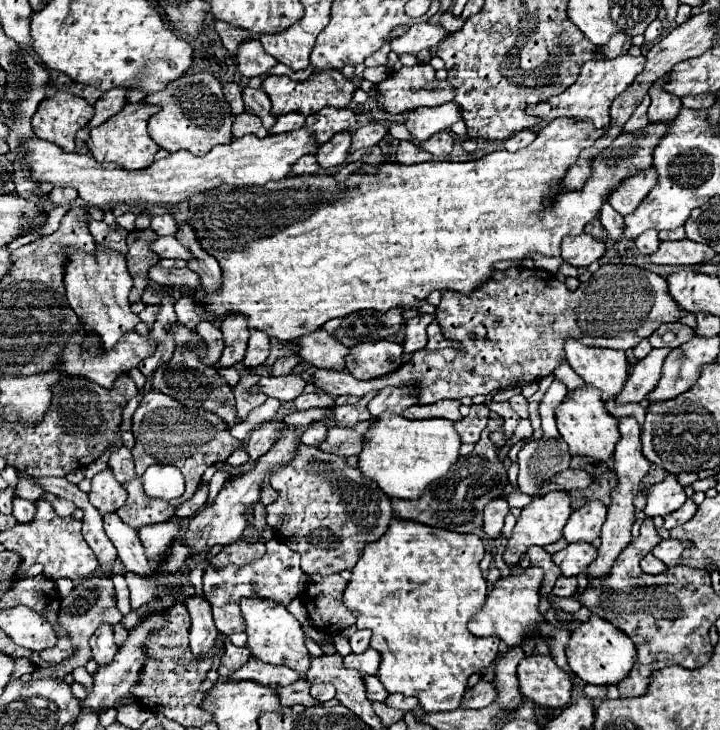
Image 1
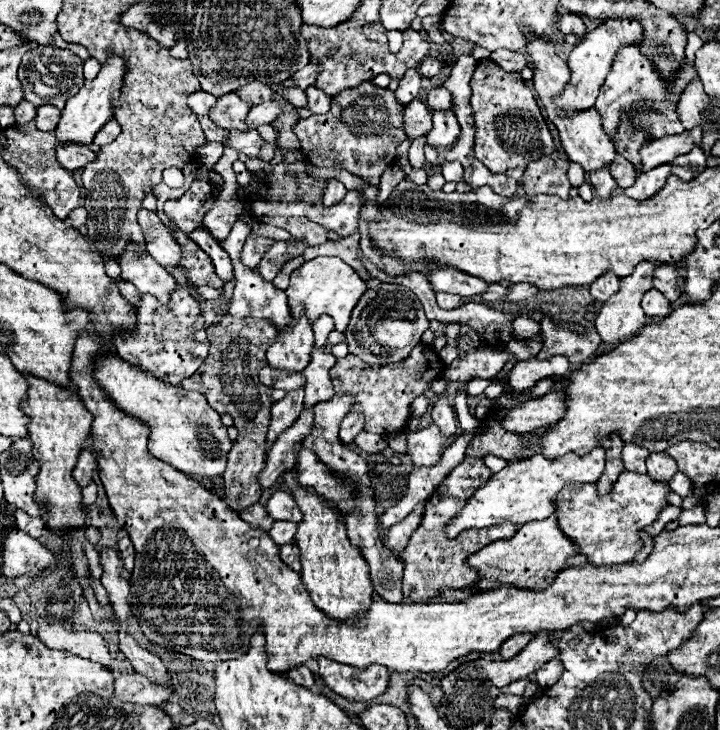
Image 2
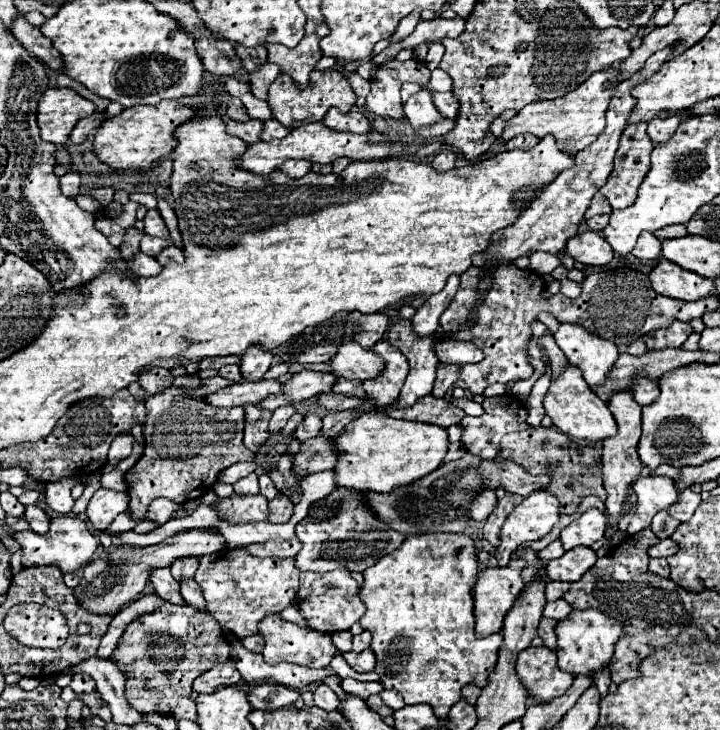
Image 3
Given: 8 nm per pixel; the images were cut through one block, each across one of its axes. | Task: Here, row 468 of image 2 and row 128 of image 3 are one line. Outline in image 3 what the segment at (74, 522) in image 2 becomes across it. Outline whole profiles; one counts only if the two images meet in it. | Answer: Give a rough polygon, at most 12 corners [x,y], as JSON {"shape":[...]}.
{"shape":[[72,88],[38,102],[40,138],[64,146],[96,104]]}

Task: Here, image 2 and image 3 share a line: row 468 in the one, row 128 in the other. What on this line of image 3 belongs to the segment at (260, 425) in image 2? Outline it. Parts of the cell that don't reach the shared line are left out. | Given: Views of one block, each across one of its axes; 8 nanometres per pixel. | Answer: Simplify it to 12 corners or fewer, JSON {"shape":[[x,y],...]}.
{"shape":[[226,120],[226,132],[246,144],[258,142],[262,122]]}

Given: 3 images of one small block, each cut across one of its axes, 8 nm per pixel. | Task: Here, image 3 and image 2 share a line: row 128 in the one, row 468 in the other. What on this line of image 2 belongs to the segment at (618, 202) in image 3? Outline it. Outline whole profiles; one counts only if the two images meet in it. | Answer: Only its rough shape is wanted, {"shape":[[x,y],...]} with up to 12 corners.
{"shape":[[636,444],[622,450],[624,468],[630,472],[646,472],[650,452]]}

